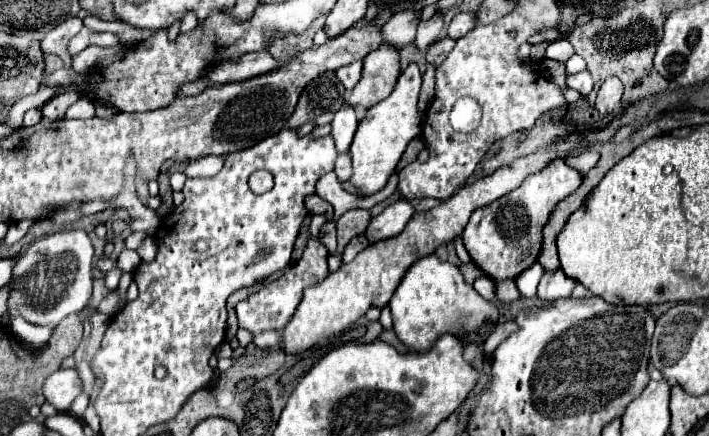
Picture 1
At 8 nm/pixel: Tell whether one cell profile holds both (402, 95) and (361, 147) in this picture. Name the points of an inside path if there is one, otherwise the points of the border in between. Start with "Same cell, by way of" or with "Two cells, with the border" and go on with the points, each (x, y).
Same cell, by way of (387, 104)

